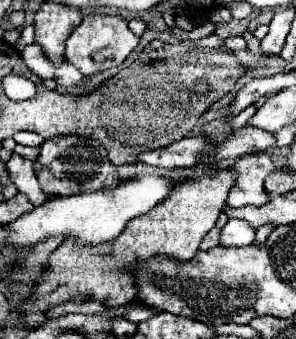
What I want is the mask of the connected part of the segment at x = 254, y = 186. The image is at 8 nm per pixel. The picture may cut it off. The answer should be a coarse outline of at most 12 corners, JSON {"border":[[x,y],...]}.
{"border":[[267,153],[245,155],[227,205],[265,205],[263,187],[275,169]]}

